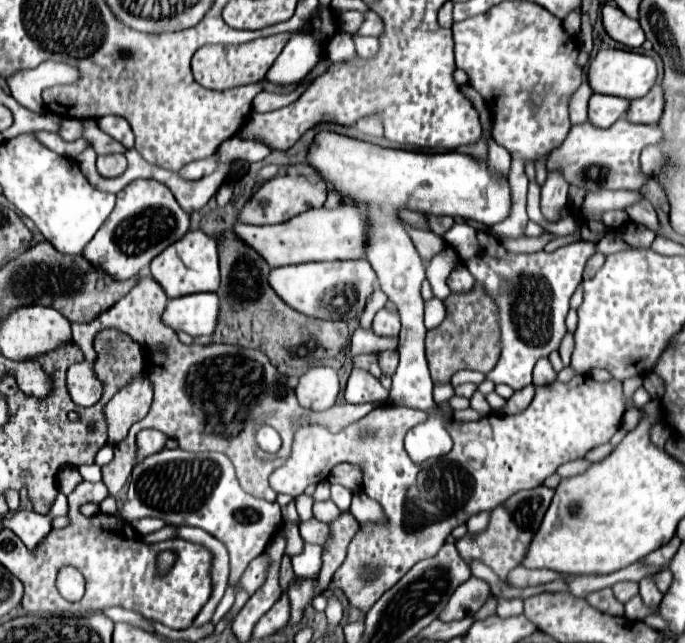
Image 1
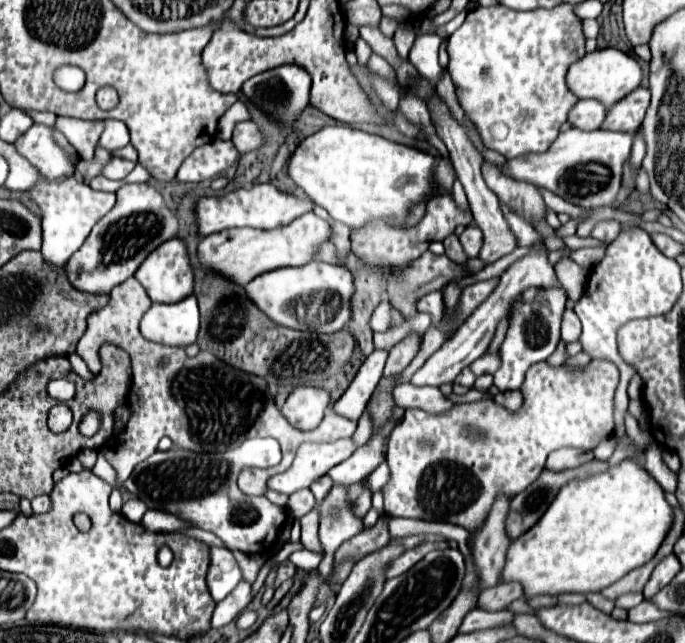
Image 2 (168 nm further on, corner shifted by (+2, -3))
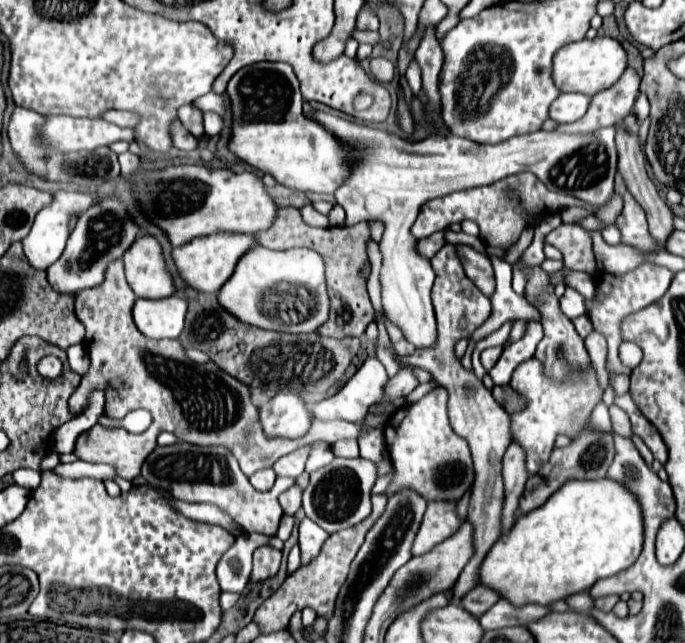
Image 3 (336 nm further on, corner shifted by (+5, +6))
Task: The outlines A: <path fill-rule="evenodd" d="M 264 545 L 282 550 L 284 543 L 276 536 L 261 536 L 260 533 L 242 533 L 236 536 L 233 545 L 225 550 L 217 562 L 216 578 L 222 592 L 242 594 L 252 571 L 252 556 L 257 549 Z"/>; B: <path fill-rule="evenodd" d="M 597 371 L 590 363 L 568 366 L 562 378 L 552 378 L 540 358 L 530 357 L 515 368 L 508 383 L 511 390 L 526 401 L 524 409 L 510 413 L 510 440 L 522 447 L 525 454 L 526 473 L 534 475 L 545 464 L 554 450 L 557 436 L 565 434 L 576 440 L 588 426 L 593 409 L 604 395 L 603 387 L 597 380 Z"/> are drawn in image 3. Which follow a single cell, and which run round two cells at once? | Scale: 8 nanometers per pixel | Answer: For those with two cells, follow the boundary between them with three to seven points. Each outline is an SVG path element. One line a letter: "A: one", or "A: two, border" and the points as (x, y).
A: one
B: one

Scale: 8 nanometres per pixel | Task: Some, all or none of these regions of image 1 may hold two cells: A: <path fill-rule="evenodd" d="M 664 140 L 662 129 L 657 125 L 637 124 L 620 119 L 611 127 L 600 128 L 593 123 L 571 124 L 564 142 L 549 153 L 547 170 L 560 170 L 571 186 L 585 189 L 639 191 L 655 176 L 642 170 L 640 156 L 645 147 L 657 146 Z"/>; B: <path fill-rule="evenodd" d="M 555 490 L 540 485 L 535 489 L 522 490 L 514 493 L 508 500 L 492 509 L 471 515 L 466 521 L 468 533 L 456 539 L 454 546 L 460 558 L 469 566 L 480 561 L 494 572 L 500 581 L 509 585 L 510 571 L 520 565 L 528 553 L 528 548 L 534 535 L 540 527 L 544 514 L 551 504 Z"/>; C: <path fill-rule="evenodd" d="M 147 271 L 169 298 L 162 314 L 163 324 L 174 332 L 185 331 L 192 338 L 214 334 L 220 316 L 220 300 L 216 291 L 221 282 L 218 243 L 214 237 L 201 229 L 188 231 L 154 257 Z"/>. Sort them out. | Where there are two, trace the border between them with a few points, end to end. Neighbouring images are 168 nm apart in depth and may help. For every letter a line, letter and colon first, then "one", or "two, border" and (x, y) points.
A: one
B: two, border (489, 512), (487, 522), (481, 530), (475, 533), (468, 532)
C: two, border (215, 292), (193, 292), (169, 299)

